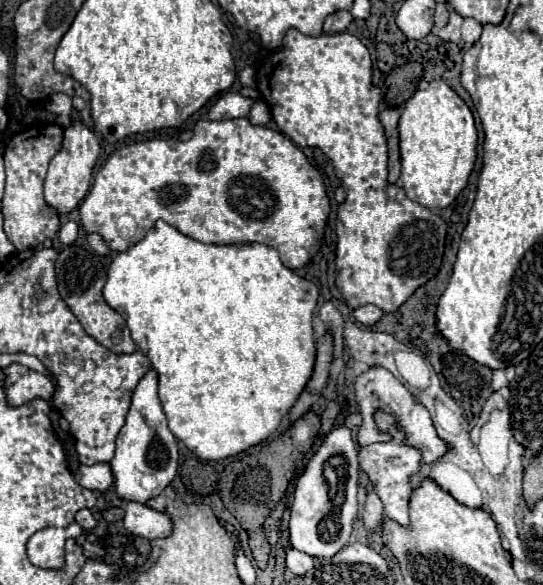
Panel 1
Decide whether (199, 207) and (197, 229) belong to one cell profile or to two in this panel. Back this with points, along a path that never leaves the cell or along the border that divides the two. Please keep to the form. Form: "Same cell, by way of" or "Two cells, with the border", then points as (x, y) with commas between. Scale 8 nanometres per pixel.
Same cell, by way of (200, 218)

